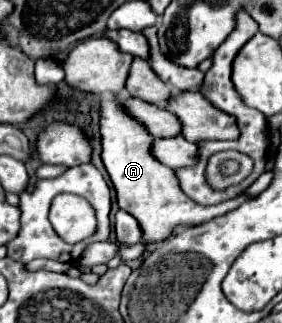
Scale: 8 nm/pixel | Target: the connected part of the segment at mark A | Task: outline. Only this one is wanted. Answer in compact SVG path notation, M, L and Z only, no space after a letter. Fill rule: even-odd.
M115 94L101 96L101 110L99 110L99 134L101 134L101 158L107 168L107 174L115 186L119 208L133 214L143 228L145 242L161 242L171 236L175 226L197 226L215 216L223 216L229 210L237 208L241 202L253 197L240 195L231 202L223 202L217 206L201 206L193 202L179 186L175 170L157 162L153 158L151 148L155 138L147 132L147 128L133 120L131 114L121 106Z

